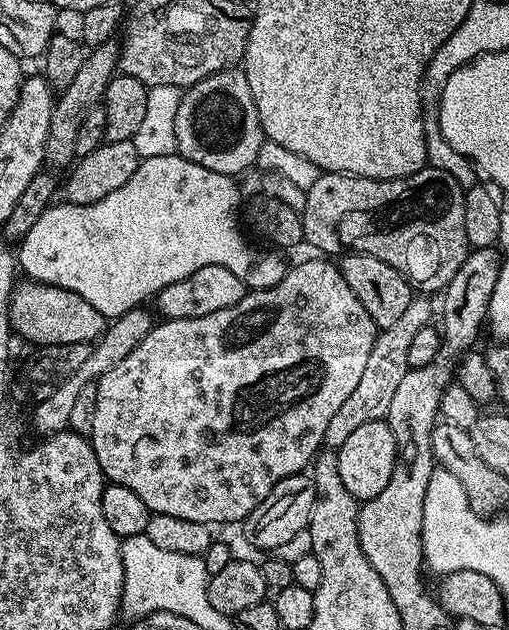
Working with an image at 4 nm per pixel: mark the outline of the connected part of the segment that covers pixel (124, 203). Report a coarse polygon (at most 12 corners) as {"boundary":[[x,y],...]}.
{"boundary":[[142,159],[17,248],[107,317],[204,265],[251,291],[288,263],[238,228],[235,176]]}

